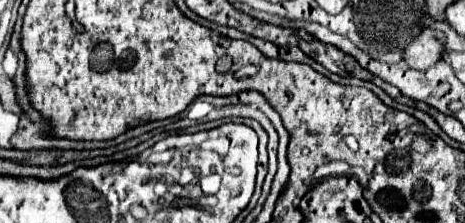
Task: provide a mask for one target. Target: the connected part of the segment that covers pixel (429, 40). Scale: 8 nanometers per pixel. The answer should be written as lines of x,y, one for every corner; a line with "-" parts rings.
425,28
419,40
415,40
411,48
407,48
405,62
409,68
425,72
443,58
443,52
445,52
445,34
433,28

